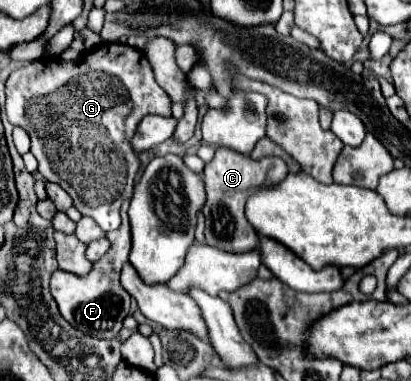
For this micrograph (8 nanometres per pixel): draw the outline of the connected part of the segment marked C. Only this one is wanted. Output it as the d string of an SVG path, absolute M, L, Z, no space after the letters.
M217 148L215 158L203 170L203 178L207 186L207 204L203 208L203 214L205 214L205 226L207 226L205 238L209 246L215 246L225 252L233 252L233 254L251 252L257 248L259 234L245 216L245 204L253 192L265 186L263 182L267 182L269 178L271 162L273 162L271 156L261 160L251 160L233 150Z

